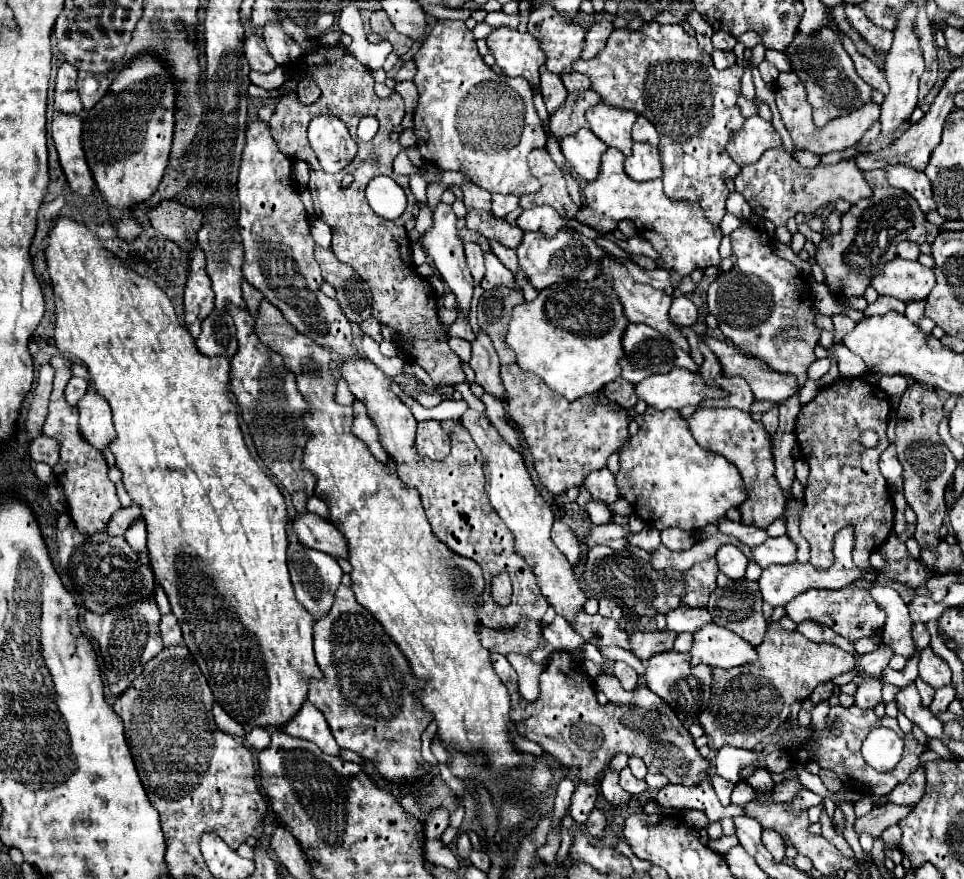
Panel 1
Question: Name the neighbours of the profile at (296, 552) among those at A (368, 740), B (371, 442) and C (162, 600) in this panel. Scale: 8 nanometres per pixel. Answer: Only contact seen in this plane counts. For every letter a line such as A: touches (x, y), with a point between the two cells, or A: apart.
A: touches (332, 604)
B: apart
C: apart

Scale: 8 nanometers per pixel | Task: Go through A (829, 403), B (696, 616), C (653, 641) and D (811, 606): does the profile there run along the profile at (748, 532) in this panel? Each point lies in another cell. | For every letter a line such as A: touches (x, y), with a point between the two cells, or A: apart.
A: apart
B: apart
C: apart
D: apart

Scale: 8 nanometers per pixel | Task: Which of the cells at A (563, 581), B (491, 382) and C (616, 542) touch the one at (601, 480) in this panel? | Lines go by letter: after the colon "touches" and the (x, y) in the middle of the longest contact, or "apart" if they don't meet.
A: apart
B: apart
C: apart

